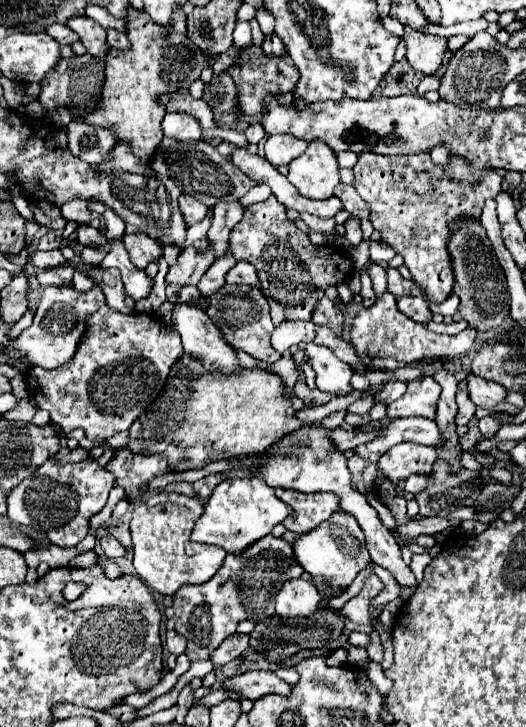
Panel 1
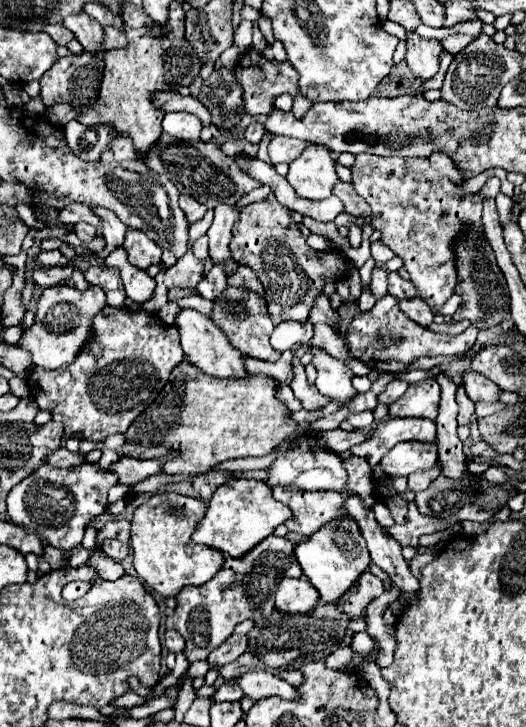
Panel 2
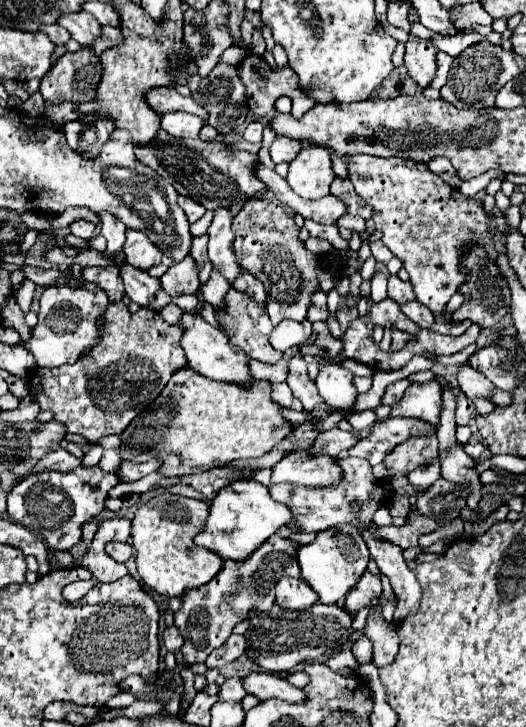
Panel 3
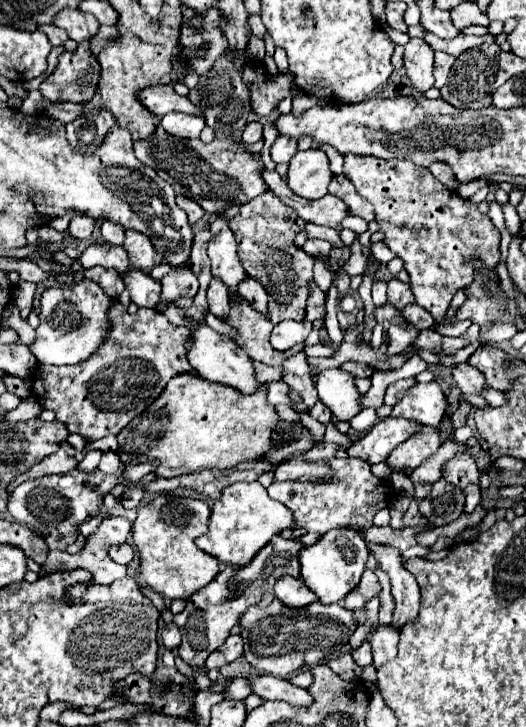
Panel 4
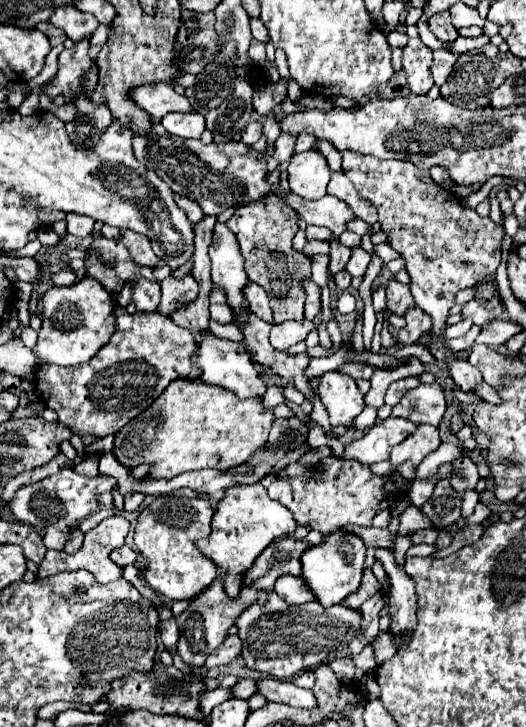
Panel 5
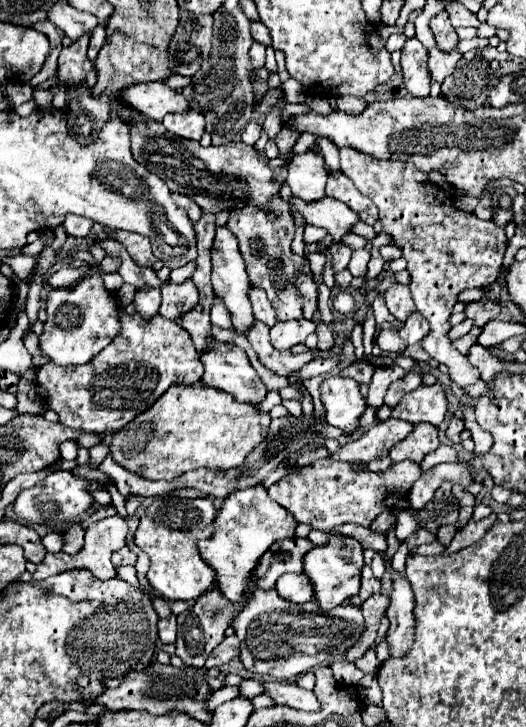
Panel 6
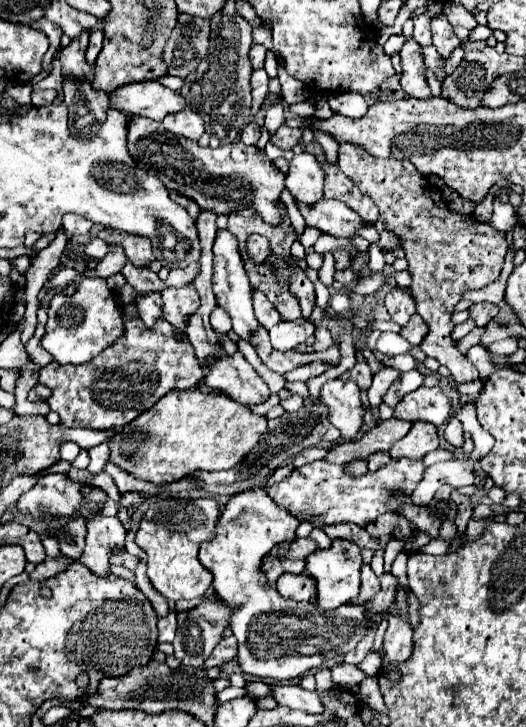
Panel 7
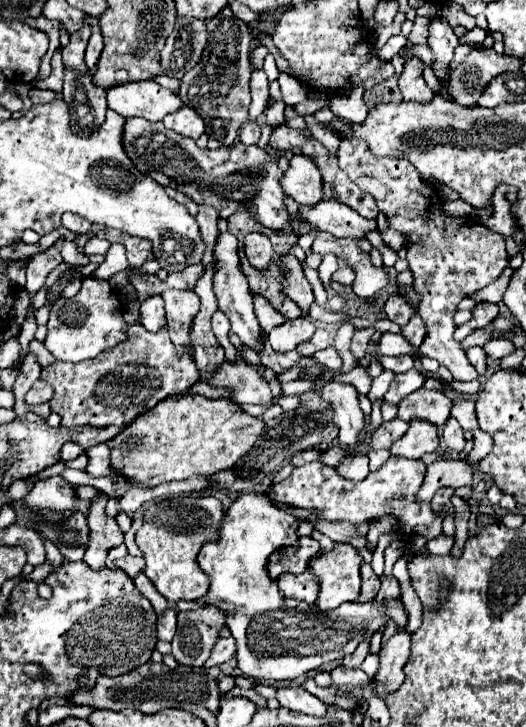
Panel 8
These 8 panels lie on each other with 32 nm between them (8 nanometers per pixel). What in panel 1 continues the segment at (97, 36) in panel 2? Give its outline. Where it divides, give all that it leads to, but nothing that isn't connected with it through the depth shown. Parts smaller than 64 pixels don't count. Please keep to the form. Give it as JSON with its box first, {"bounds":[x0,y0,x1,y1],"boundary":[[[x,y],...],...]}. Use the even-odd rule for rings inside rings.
{"bounds":[66,16,110,56],"boundary":[[[72,16],[66,26],[80,36],[80,42],[86,46],[88,54],[104,56],[110,48],[106,46],[106,30],[88,16]]]}

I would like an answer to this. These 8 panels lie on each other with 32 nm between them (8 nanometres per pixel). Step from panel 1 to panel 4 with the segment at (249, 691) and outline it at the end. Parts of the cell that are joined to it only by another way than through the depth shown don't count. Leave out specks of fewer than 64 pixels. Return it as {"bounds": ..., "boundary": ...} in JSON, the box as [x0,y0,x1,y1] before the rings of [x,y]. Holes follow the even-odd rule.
{"bounds":[250,676,312,706],"boundary":[[[256,676],[250,678],[254,694],[258,694],[264,700],[282,700],[292,706],[310,706],[312,694],[308,690],[296,688],[288,680],[274,678],[274,676]]]}

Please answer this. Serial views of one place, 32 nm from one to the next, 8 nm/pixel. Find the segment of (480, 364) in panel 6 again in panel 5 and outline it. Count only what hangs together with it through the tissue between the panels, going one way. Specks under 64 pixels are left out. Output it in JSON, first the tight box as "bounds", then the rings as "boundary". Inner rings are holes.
{"bounds":[468,344,506,388],"boundary":[[[476,344],[476,346],[472,346],[468,362],[482,372],[482,378],[486,384],[498,388],[502,382],[502,358],[506,358],[506,356],[496,352],[494,348]]]}

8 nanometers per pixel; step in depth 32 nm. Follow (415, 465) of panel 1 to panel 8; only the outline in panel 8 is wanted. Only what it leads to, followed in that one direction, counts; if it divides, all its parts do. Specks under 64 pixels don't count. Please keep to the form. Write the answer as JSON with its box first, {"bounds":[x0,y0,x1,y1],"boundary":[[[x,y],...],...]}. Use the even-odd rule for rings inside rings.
{"bounds":[390,420,438,458],"boundary":[[[410,420],[406,434],[394,442],[390,452],[394,456],[404,458],[422,458],[428,452],[438,448],[438,432],[436,426],[426,420]]]}

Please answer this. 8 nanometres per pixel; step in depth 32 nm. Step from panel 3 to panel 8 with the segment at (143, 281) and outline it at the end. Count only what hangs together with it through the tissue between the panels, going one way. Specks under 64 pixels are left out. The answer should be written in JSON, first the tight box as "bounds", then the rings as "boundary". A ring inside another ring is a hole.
{"bounds":[140,296,166,332],"boundary":[[[154,296],[154,298],[144,300],[144,302],[142,302],[140,316],[142,316],[142,326],[144,326],[148,332],[158,332],[158,328],[166,324],[164,300],[162,300],[160,296]]]}

